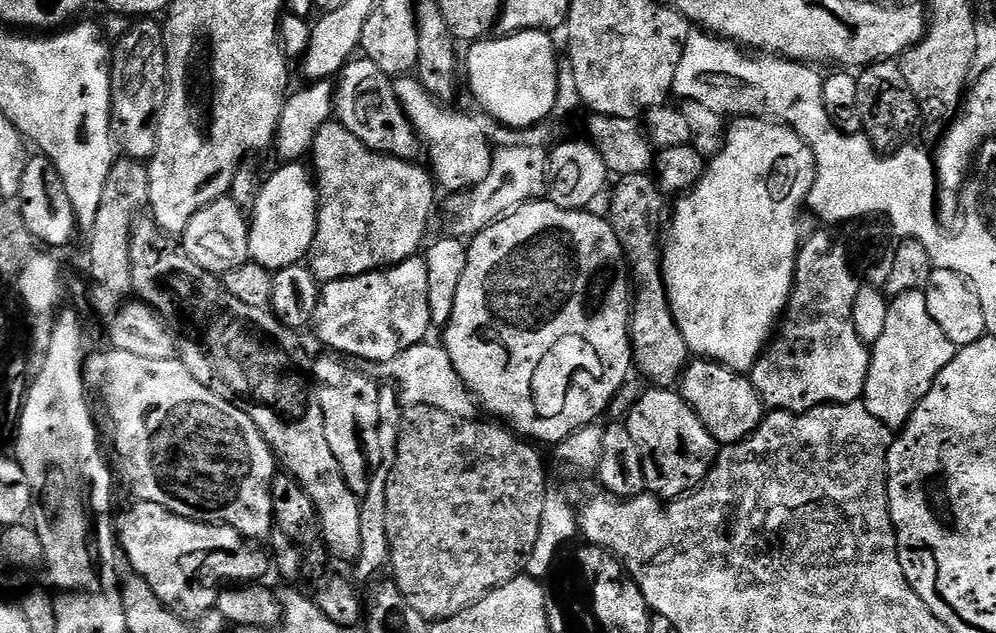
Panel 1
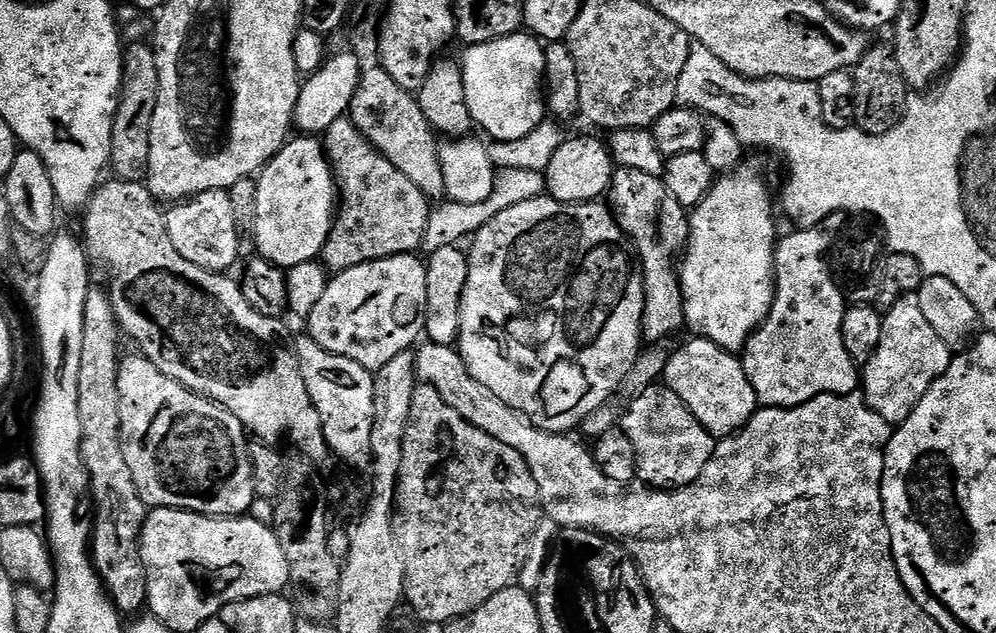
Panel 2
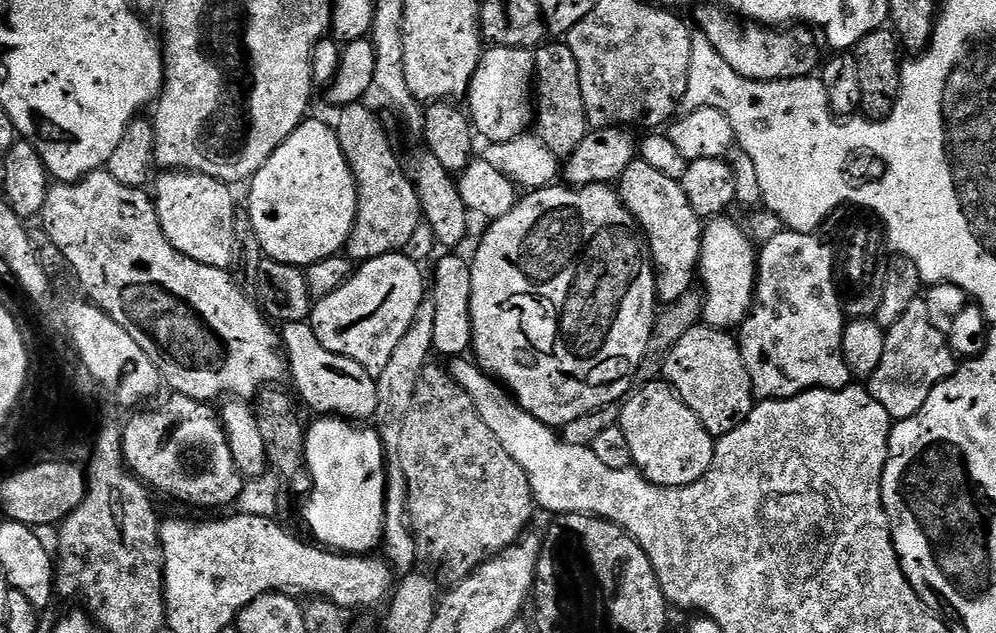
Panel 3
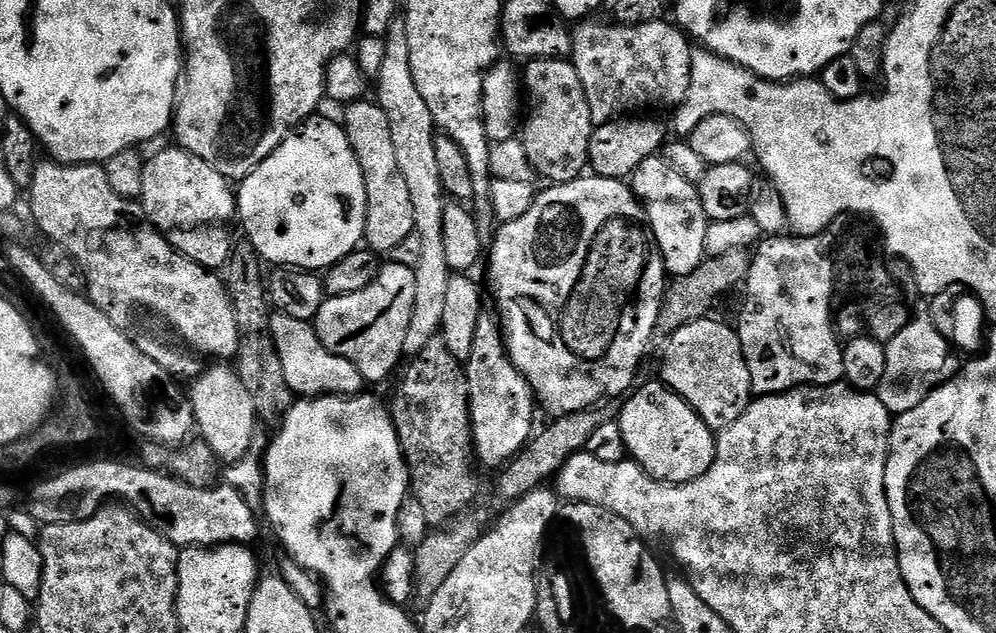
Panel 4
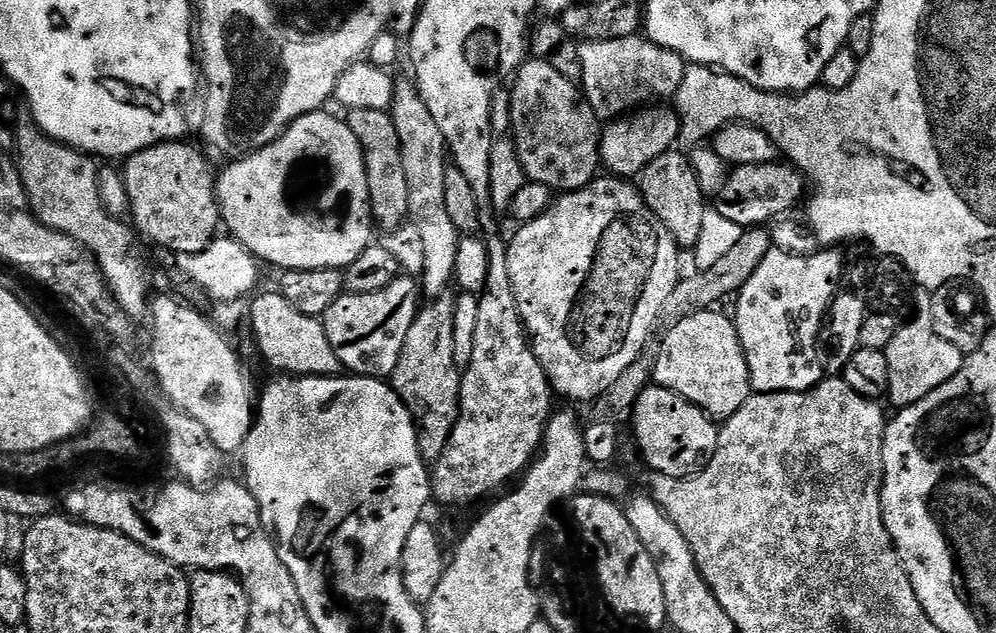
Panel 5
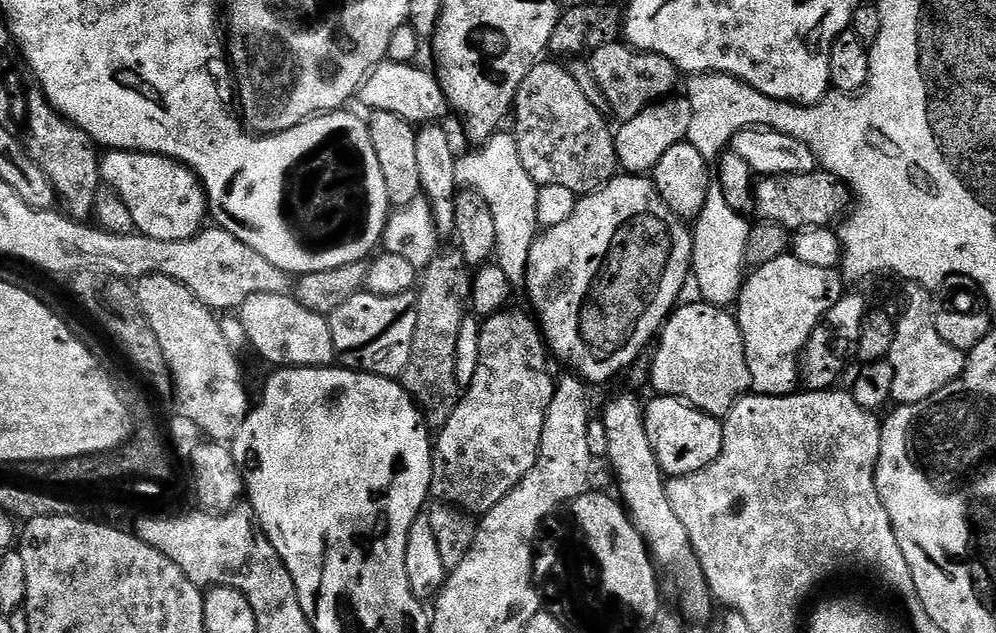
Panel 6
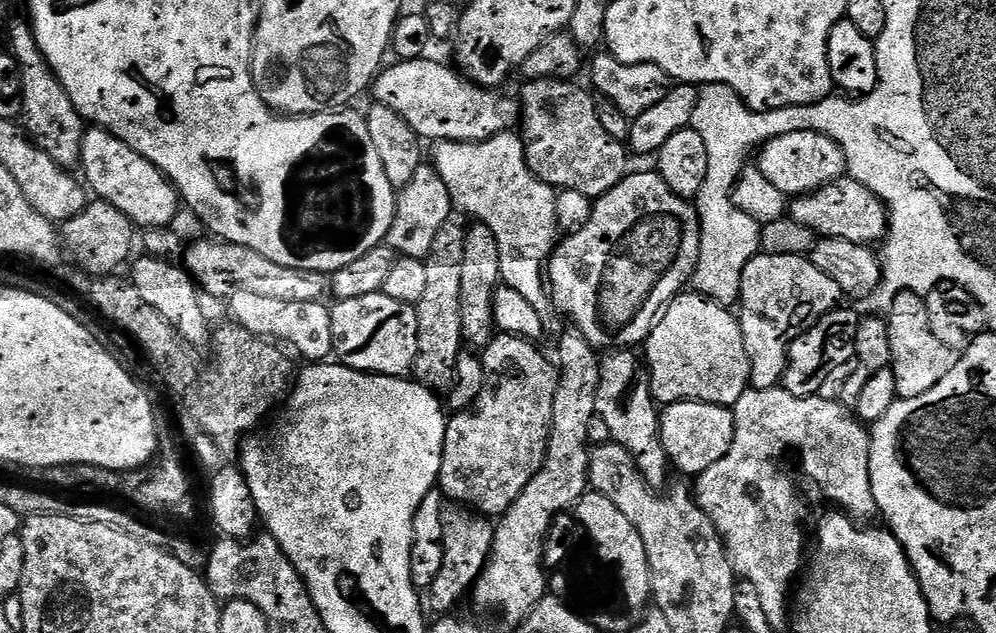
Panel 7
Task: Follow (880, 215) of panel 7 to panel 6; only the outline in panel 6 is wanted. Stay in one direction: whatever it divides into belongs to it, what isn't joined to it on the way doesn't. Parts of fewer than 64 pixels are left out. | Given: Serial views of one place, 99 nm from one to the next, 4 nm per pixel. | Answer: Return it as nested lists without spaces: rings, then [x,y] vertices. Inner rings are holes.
[[[823,170],[806,174],[761,176],[754,184],[754,212],[760,215],[757,217],[769,224],[782,226],[792,234],[799,233],[801,230],[835,225],[849,211],[849,208],[848,187],[834,174]]]

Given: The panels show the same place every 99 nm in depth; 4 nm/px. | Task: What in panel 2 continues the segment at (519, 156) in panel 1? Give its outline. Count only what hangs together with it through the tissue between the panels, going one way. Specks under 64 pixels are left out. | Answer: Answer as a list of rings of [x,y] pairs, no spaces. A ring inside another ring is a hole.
[[[505,168],[497,175],[496,186],[488,200],[478,202],[477,205],[440,202],[432,208],[424,235],[423,251],[430,253],[434,250],[442,250],[442,246],[459,245],[463,236],[468,238],[478,230],[482,230],[482,226],[486,226],[486,222],[490,222],[490,218],[494,218],[499,212],[506,210],[512,203],[533,200],[535,196],[545,195],[545,192],[546,176],[543,171]]]

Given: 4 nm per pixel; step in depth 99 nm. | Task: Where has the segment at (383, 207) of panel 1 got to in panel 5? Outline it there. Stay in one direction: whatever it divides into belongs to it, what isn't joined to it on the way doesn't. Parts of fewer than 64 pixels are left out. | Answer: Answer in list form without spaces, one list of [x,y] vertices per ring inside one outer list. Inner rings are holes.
[[[354,109],[347,113],[346,119],[360,145],[364,147],[375,223],[379,227],[381,224],[381,229],[384,230],[399,228],[409,219],[410,186],[407,182],[398,130],[392,117],[382,109]]]

